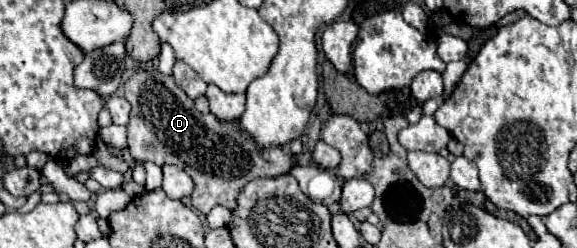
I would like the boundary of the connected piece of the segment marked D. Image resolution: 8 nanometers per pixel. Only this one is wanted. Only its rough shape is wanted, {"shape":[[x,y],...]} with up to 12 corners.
{"shape":[[169,75],[123,85],[135,161],[191,175],[191,205],[235,207],[249,179],[289,173],[235,121],[199,113]]}

